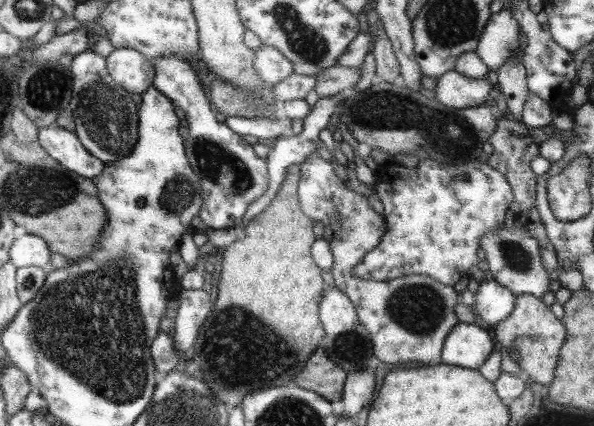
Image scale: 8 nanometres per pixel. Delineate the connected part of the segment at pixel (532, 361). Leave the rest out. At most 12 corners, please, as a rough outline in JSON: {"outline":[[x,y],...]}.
{"outline":[[516,296],[494,338],[536,383],[552,383],[568,331]]}

